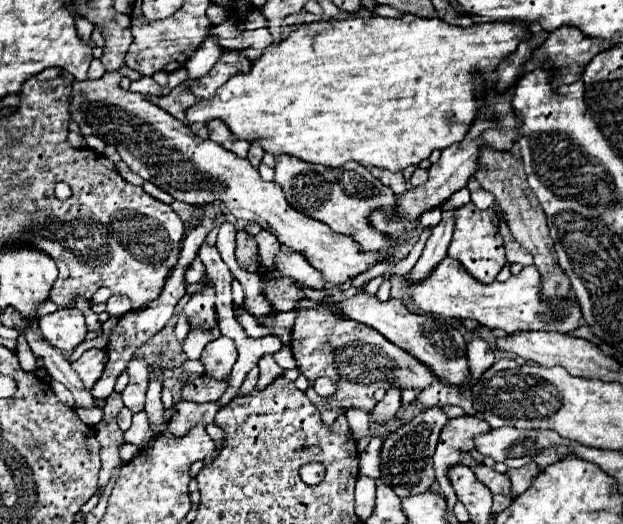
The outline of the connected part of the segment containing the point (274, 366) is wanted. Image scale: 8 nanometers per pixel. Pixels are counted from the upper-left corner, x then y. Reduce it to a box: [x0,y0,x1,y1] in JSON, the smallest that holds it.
[257,356,283,388]

